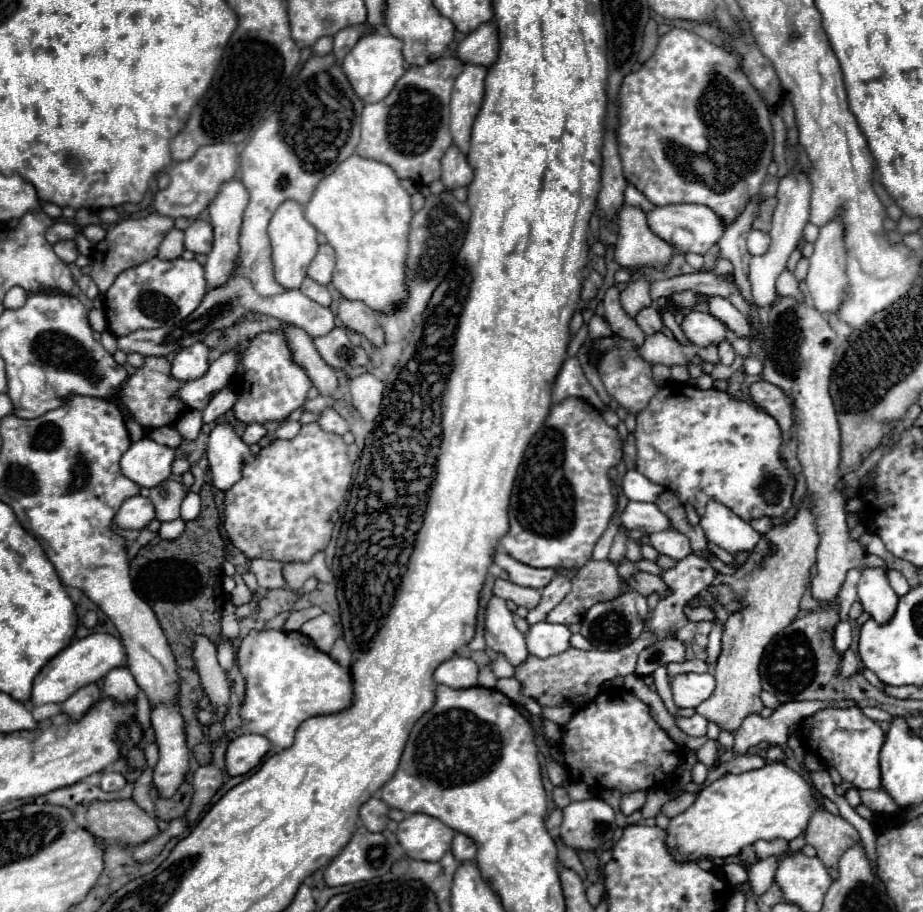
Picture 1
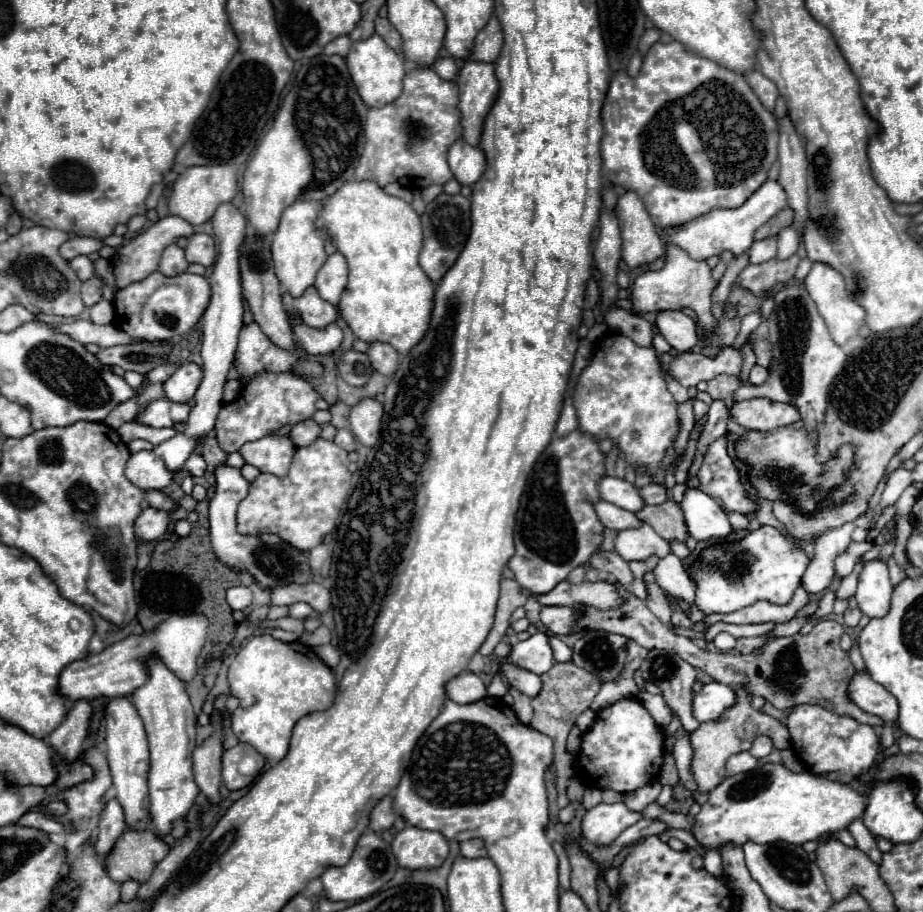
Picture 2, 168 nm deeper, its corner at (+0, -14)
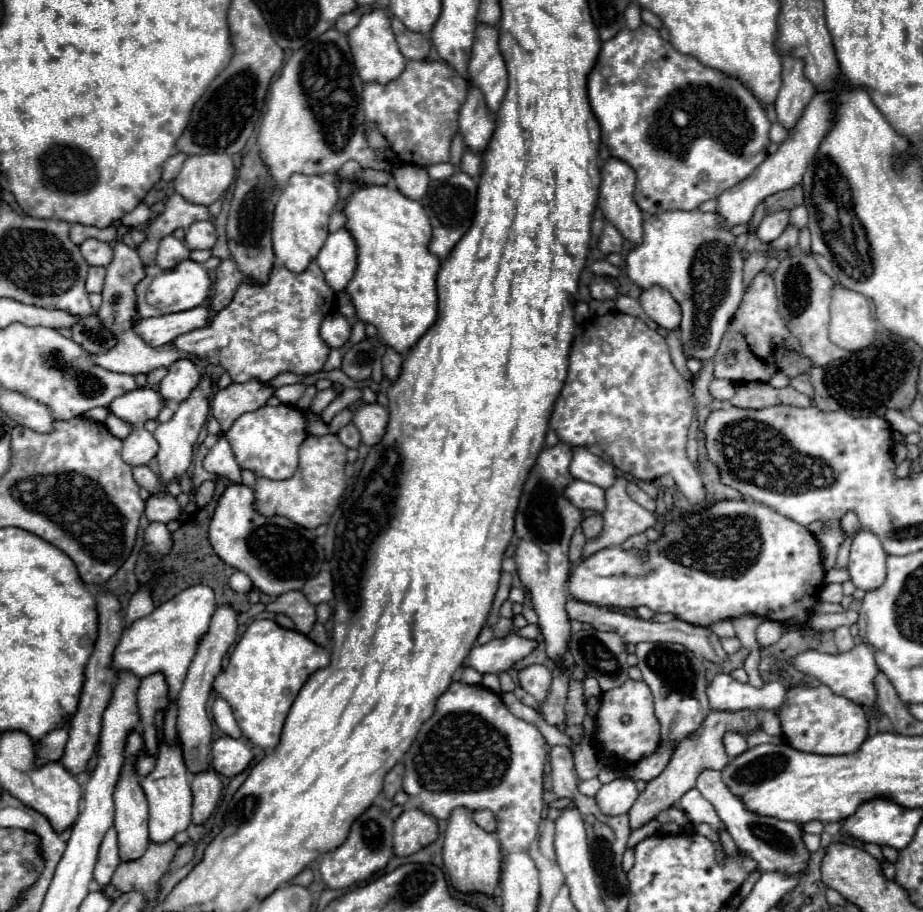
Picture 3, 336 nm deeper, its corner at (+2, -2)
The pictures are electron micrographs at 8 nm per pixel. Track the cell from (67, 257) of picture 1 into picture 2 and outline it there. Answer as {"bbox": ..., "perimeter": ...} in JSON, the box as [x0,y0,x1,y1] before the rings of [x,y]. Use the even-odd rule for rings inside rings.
{"bbox":[70,256,94,280],"perimeter":[[[88,256],[72,258],[72,260],[70,260],[70,266],[72,266],[72,270],[76,272],[76,276],[78,276],[80,280],[88,280],[88,278],[94,276],[94,266],[92,266],[92,262],[88,260]]]}

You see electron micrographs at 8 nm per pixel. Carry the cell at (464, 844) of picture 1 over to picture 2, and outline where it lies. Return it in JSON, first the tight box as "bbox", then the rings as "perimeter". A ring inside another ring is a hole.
{"bbox":[460,840,486,858],"perimeter":[[[466,840],[460,844],[460,856],[464,858],[484,858],[486,850],[482,840]]]}

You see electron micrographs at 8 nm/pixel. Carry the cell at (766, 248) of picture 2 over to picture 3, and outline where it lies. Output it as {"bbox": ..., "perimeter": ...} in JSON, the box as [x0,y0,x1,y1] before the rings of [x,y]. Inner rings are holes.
{"bbox":[756,210,790,244],"perimeter":[[[778,210],[778,212],[774,212],[774,214],[768,214],[768,216],[762,220],[762,224],[758,226],[756,236],[758,236],[762,242],[770,244],[772,240],[776,240],[776,238],[784,232],[784,228],[788,226],[788,218],[790,218],[790,210]]]}

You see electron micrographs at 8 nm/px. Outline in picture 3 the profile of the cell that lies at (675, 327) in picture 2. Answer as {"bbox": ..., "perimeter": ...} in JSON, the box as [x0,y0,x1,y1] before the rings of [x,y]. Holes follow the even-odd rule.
{"bbox":[640,286,680,330],"perimeter":[[[650,286],[640,294],[640,306],[650,320],[666,330],[676,330],[680,324],[680,306],[668,294],[668,290],[660,286]]]}

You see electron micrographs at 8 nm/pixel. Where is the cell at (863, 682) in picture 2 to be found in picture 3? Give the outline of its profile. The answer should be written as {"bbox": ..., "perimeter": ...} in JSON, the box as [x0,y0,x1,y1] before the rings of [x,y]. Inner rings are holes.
{"bbox":[788,644,876,706],"perimeter":[[[856,644],[850,652],[844,654],[824,654],[824,652],[816,652],[816,650],[806,650],[800,652],[792,658],[788,658],[788,662],[804,672],[806,676],[812,676],[816,680],[820,680],[822,684],[826,684],[834,694],[844,696],[860,706],[872,706],[876,702],[876,690],[872,690],[872,678],[876,676],[876,662],[874,662],[874,654],[866,644]]]}

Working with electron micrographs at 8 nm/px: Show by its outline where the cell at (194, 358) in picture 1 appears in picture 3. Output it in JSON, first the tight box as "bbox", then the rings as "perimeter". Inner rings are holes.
{"bbox":[158,358,200,402],"perimeter":[[[180,358],[168,368],[168,374],[160,382],[158,392],[166,402],[170,400],[182,402],[192,394],[198,382],[200,382],[200,372],[194,366],[194,362],[188,358]]]}

